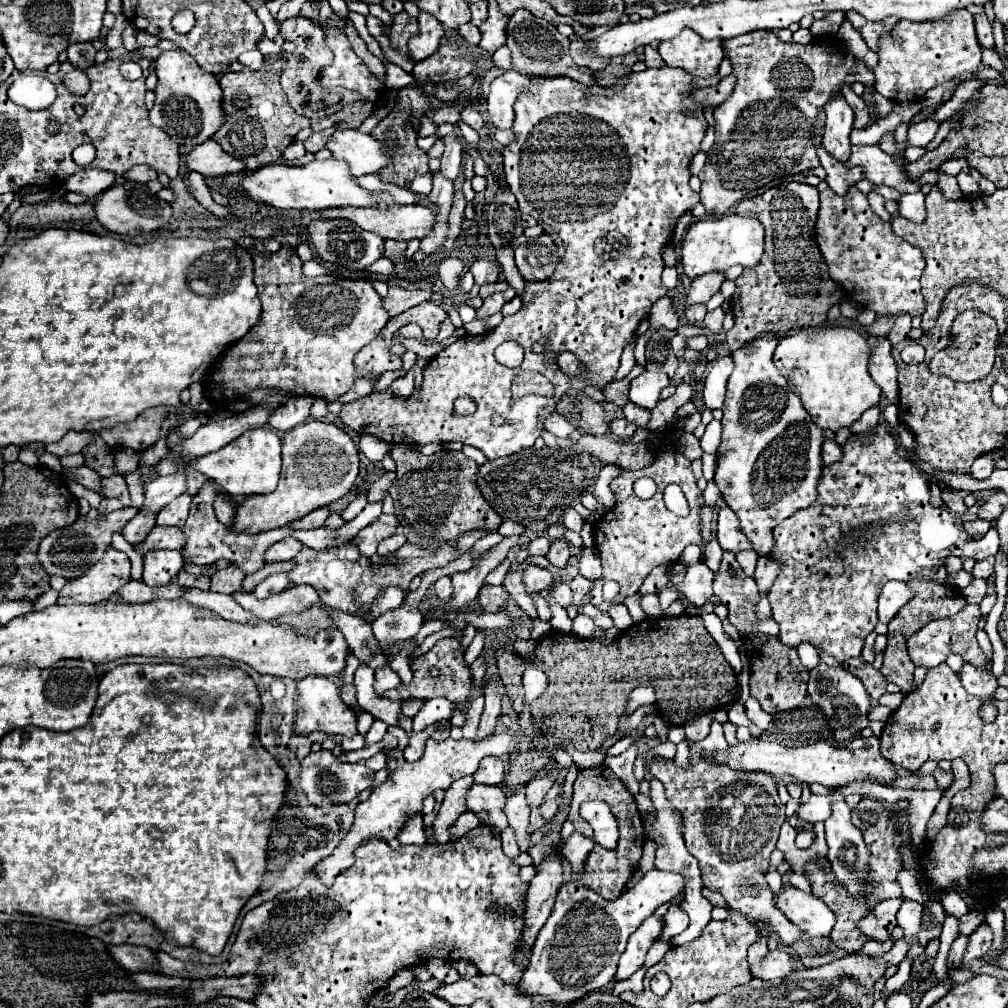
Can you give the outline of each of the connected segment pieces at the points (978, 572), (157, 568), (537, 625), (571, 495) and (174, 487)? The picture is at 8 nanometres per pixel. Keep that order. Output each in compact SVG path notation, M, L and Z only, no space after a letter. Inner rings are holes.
M990 556L987 559L983 559L983 561L977 561L975 564L975 569L973 569L973 575L975 577L989 577L989 575L993 575L994 573L994 563L995 557Z
M147 551L143 555L143 581L151 587L167 585L183 567L181 551Z
M529 617L529 625L531 625L531 639L541 639L543 635L547 635L547 631L551 631L549 621L543 621L541 617Z
M551 447L541 451L529 449L481 465L477 473L477 485L485 495L485 501L503 519L511 519L535 533L543 533L549 525L561 521L563 511L571 507L583 491L589 491L595 485L599 467L601 463L587 453Z
M179 469L173 475L157 477L145 485L145 503L141 511L147 515L157 515L169 501L173 501L177 495L185 493L185 471Z

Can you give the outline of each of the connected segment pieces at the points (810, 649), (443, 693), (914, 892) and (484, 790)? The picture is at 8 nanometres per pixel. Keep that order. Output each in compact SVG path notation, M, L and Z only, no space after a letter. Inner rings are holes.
M801 643L801 647L799 647L799 659L801 659L801 663L807 667L807 669L813 669L813 667L817 667L819 665L819 651L811 645L811 643Z
M447 637L447 639L441 639L433 645L431 651L427 651L425 655L413 659L411 663L411 669L413 669L413 681L411 685L399 685L397 689L393 691L387 691L385 697L389 699L397 699L397 701L403 701L403 699L433 699L433 697L445 697L453 703L463 703L471 697L471 673L469 673L469 667L465 665L463 661L463 649L461 649L461 637ZM429 667L439 667L441 675L437 679L429 679Z
M903 869L898 873L898 882L902 889L902 896L921 903L926 907L927 898L924 893L919 892L919 881L916 877Z
M473 783L467 791L467 809L477 813L485 825L491 825L503 831L507 827L507 819L503 813L505 799L507 795L501 787Z

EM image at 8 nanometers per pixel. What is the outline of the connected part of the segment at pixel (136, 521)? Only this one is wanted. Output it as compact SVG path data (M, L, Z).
M137 513L123 529L123 537L127 543L131 543L133 547L137 547L137 543L143 543L145 537L149 535L149 531L155 527L155 517L149 519L147 515Z

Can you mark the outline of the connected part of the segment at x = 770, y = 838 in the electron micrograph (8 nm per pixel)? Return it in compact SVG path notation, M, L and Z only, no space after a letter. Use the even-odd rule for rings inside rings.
M691 751L691 769L679 769L673 761L657 761L653 759L649 773L659 779L665 787L665 797L671 805L683 815L683 839L689 853L699 861L703 885L711 891L717 891L725 897L729 909L745 915L747 919L765 925L771 933L777 935L781 945L793 947L793 943L805 937L805 931L791 923L775 905L775 895L769 891L767 881L763 879L769 867L769 855L775 851L775 843L779 837L779 829L785 821L785 805L777 795L777 781L769 779L769 775L753 775L743 771L733 771L721 765L709 765L701 755Z

